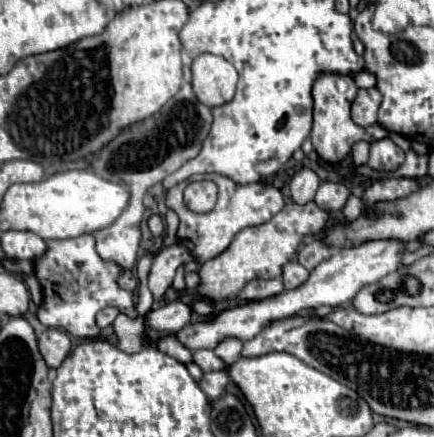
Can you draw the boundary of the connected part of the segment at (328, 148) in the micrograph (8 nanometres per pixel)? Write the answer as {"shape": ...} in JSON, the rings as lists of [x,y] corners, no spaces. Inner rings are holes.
{"shape":[[[325,73],[317,79],[317,83],[313,85],[313,101],[315,101],[315,113],[313,113],[313,129],[311,129],[311,141],[315,151],[319,153],[319,157],[327,163],[341,163],[349,153],[351,147],[357,141],[377,141],[389,135],[389,131],[381,125],[371,125],[371,127],[361,127],[357,123],[353,123],[351,119],[351,103],[355,101],[357,95],[357,85],[351,77],[341,77],[341,75],[333,75],[333,73]],[[347,83],[345,89],[341,89],[339,85]]]}

